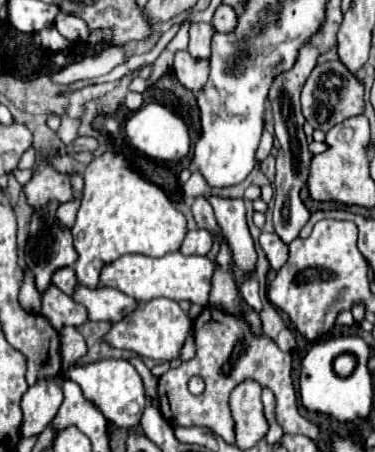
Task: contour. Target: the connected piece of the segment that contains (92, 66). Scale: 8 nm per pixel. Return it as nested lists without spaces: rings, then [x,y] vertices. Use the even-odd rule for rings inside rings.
[[[110,45],[94,55],[84,55],[78,61],[66,65],[64,69],[52,73],[52,81],[58,85],[70,85],[74,81],[88,81],[100,75],[110,73],[114,67],[124,63],[126,49],[124,45]]]

